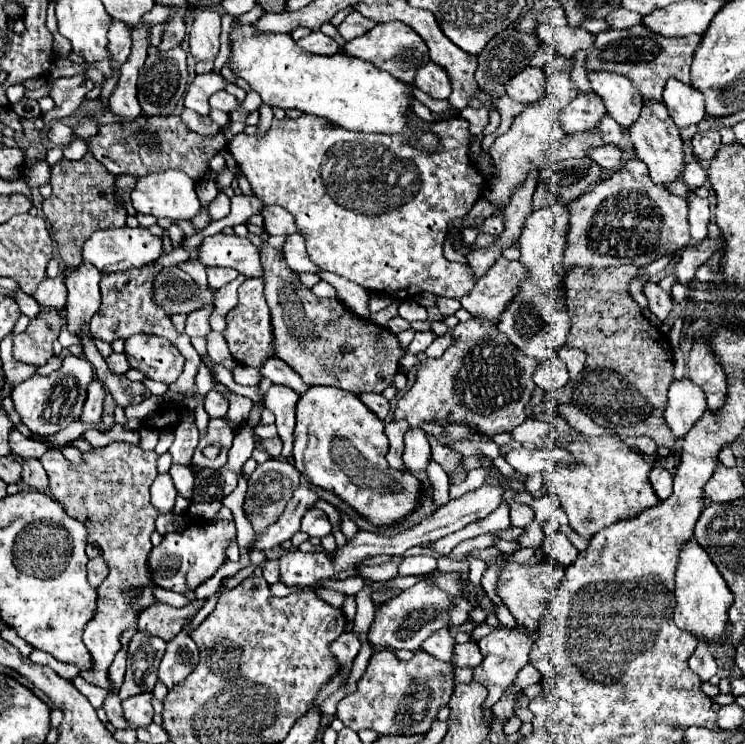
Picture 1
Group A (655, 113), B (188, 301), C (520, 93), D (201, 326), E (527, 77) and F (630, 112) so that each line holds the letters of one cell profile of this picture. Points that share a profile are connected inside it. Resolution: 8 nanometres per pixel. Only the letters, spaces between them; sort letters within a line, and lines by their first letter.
A
B
C E
D
F

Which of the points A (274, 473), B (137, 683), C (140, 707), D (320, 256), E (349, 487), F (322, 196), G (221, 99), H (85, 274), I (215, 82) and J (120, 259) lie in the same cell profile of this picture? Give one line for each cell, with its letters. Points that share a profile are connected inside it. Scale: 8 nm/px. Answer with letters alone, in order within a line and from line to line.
A
B
C
D F
E
G
H
I
J

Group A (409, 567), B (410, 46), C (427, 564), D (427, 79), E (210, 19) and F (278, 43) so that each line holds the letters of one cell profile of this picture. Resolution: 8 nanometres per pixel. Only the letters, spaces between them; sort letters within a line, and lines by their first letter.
A C
B
D
E
F

